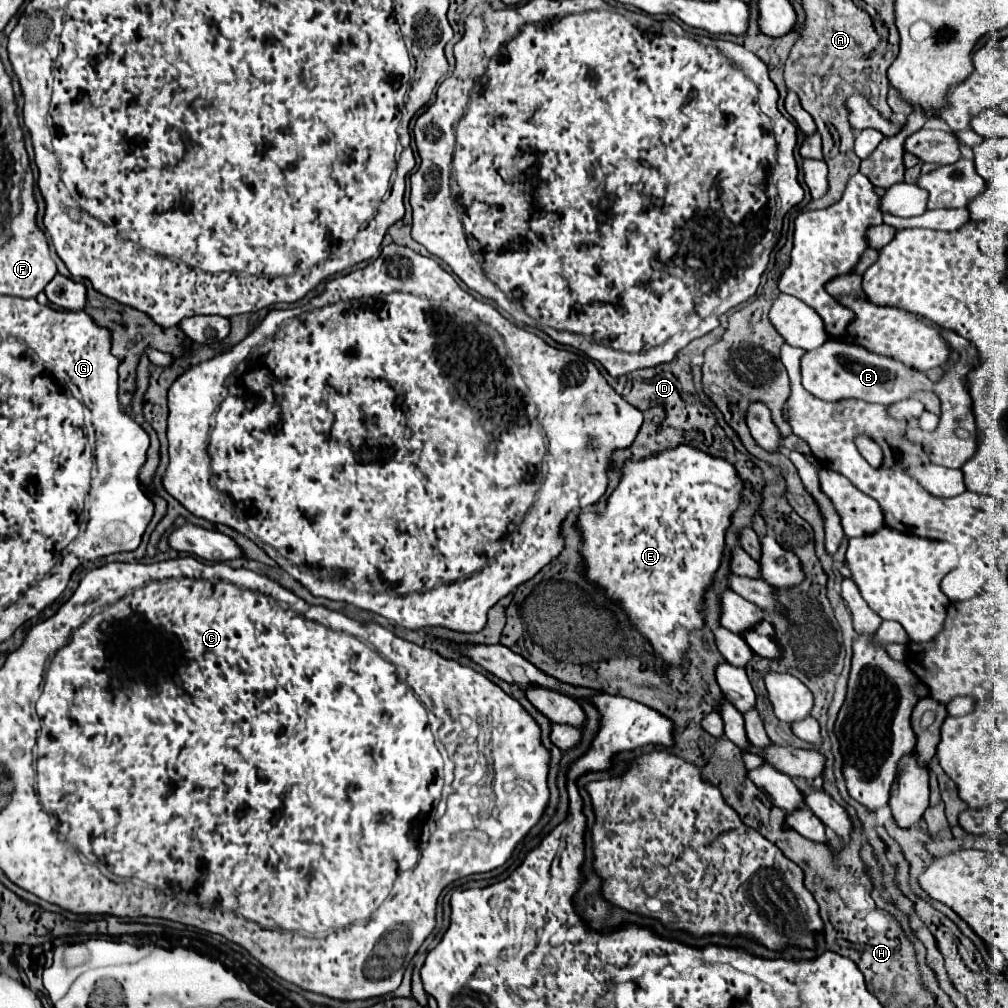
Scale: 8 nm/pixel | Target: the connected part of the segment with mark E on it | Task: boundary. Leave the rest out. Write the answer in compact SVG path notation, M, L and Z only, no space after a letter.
M692 446L670 448L640 462L628 460L620 470L622 480L608 498L604 516L594 512L580 514L578 524L582 530L582 554L588 580L620 602L636 628L650 640L658 656L668 664L680 664L682 654L690 646L690 630L702 628L704 624L704 616L698 608L706 586L710 586L716 568L720 566L724 532L730 526L730 516L738 510L742 482L726 460L708 456Z

